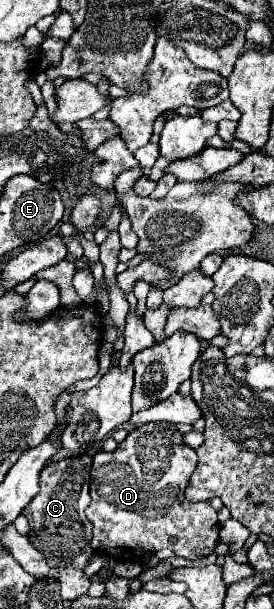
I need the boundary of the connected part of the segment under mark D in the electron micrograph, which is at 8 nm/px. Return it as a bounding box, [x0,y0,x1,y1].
[86,422,220,560]

